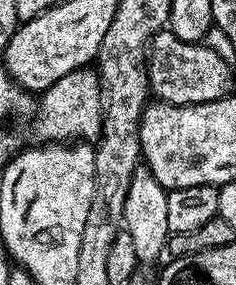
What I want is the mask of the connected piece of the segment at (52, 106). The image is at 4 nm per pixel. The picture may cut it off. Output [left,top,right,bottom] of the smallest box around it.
[31,68,103,144]

